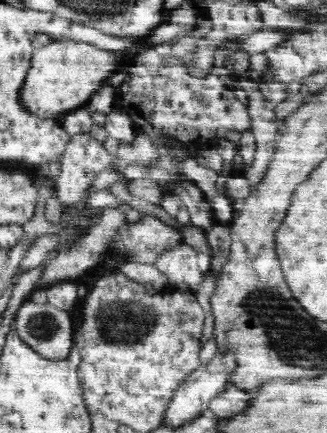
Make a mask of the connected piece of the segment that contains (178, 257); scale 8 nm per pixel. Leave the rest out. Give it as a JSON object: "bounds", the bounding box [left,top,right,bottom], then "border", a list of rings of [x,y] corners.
{"bounds":[156,244,204,294],"border":[[[188,244],[165,251],[156,261],[156,266],[169,278],[173,290],[179,289],[193,294],[203,285],[204,272],[199,269],[198,252]]]}

